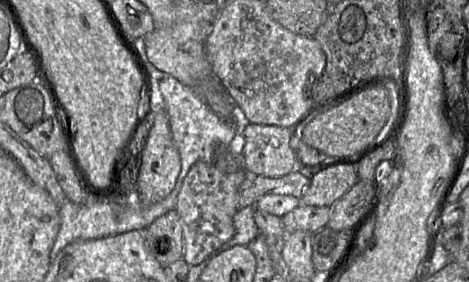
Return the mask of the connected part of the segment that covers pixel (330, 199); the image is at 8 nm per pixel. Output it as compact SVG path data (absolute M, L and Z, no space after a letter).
M339 164L321 168L309 181L310 186L299 199L301 205L331 207L359 181L359 177L355 166Z

